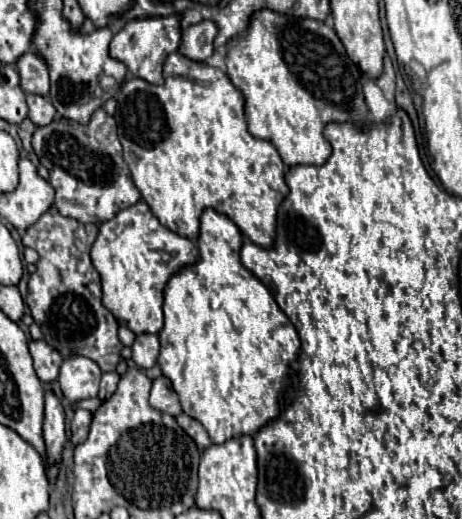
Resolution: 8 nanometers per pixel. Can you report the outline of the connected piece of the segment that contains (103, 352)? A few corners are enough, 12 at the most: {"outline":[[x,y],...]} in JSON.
{"outline":[[50,207],[26,305],[62,355],[114,371],[118,321],[90,261],[98,225]]}

